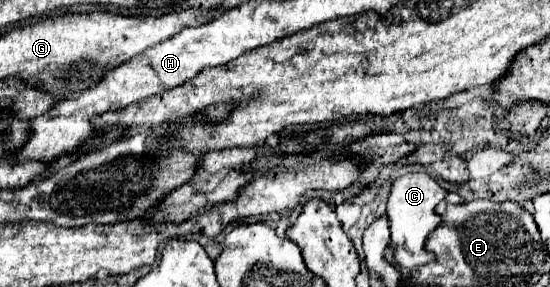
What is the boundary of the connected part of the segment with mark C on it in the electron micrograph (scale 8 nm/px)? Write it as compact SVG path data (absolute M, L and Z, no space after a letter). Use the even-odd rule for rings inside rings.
M406 173L398 179L394 179L386 203L386 215L390 221L392 239L394 245L394 259L400 267L414 269L418 265L434 261L434 255L424 249L424 243L428 235L438 227L440 217L434 213L434 207L446 197L446 189L432 179L428 173Z

